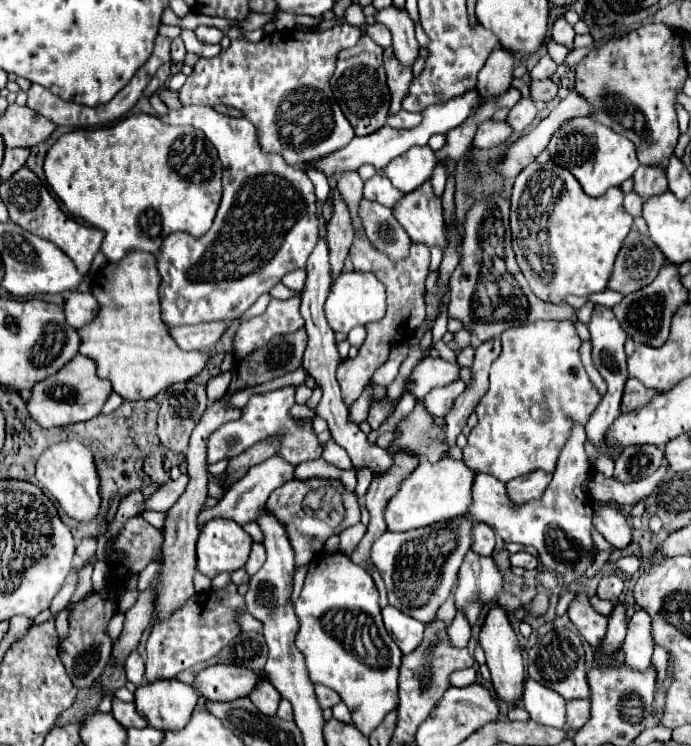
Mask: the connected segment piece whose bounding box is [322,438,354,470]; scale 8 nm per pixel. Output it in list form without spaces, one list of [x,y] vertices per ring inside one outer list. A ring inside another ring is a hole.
[[[330,438],[330,440],[326,442],[322,458],[324,458],[328,464],[332,464],[332,466],[336,466],[336,468],[340,468],[340,470],[352,470],[352,468],[354,468],[354,464],[352,464],[352,460],[350,460],[348,452],[346,452],[340,444],[336,444],[336,440],[334,440],[334,438]]]

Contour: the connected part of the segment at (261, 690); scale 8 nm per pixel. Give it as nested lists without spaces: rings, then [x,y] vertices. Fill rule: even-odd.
[[[260,680],[258,688],[254,688],[254,692],[250,692],[248,698],[254,702],[254,706],[260,712],[264,712],[268,716],[274,716],[278,710],[280,694],[278,694],[278,690],[274,690],[274,686],[268,680]]]

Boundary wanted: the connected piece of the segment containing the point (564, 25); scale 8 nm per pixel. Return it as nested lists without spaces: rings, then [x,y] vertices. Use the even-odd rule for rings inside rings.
[[[558,18],[558,20],[554,22],[552,40],[556,40],[556,42],[562,44],[562,46],[566,46],[568,50],[572,50],[572,48],[574,48],[574,36],[576,36],[574,28],[572,28],[564,18]]]

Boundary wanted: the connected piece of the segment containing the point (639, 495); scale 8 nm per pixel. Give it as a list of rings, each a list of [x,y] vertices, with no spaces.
[[[662,466],[652,476],[638,480],[638,482],[630,482],[630,484],[622,484],[622,482],[618,482],[614,478],[606,478],[602,474],[592,474],[592,478],[588,478],[584,482],[584,490],[590,492],[590,498],[594,498],[594,500],[614,502],[618,506],[634,506],[636,502],[650,496],[660,486],[666,472],[668,472],[668,468]]]

